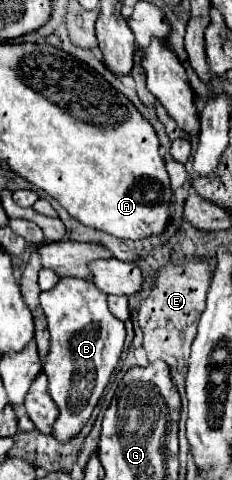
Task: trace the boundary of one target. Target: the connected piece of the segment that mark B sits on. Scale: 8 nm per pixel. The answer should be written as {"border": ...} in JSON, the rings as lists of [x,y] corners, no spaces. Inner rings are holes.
{"border":[[[61,278],[53,290],[41,292],[41,308],[51,334],[49,356],[43,372],[49,378],[49,394],[59,406],[53,436],[65,442],[79,434],[97,406],[123,352],[125,326],[109,312],[107,294],[95,290],[89,280]]]}

